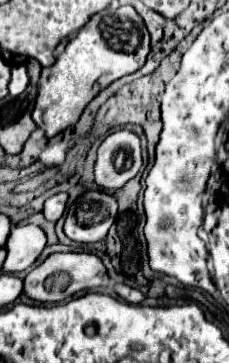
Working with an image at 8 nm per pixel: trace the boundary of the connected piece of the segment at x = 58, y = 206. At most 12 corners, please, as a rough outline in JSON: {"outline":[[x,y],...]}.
{"outline":[[67,193],[53,195],[45,201],[43,215],[57,221],[67,203]]}

